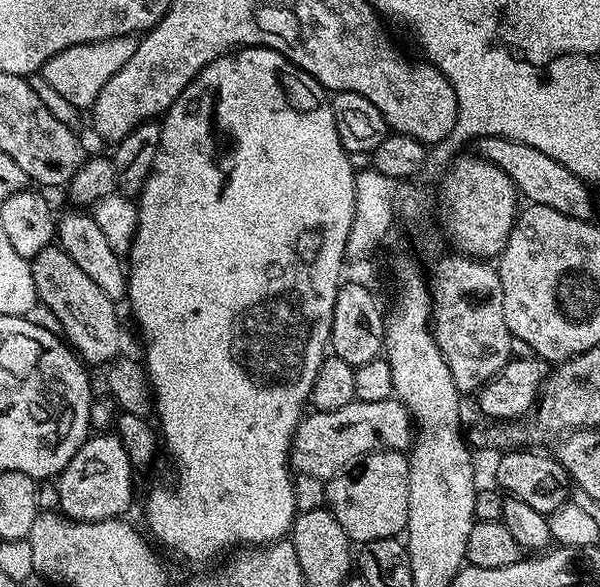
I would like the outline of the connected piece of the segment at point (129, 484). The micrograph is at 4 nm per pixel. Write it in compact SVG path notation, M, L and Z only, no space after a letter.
M102 433L99 437L87 436L56 478L58 505L72 521L103 521L112 517L121 518L122 513L134 501L135 466L130 463L128 451L117 435Z

